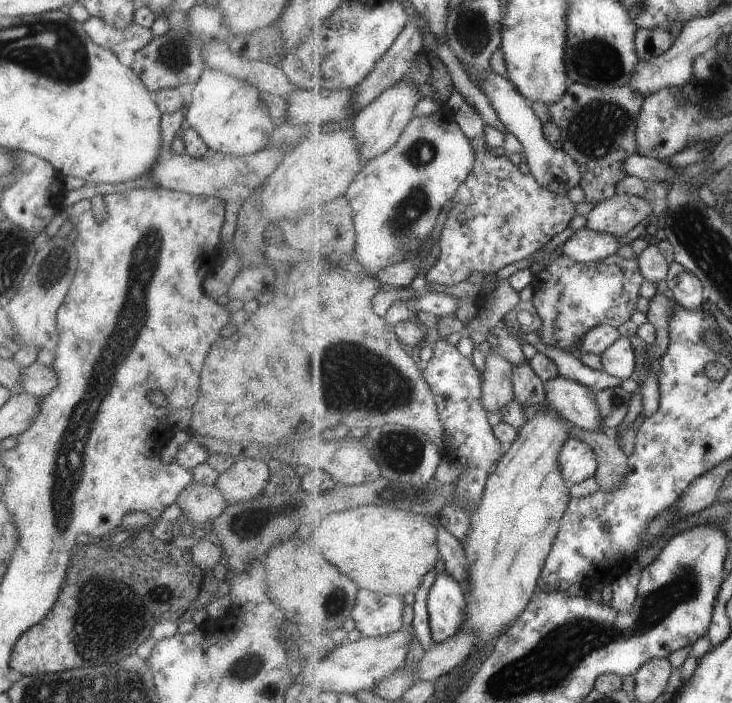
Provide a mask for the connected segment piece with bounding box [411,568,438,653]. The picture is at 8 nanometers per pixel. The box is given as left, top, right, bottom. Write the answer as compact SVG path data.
M432 568L432 570L426 574L424 582L422 582L418 590L416 590L416 602L412 604L413 621L411 628L414 629L418 640L422 642L422 646L424 646L426 653L430 651L432 643L434 642L430 627L428 595L432 586L434 586L434 582L436 582L437 577L437 572L434 570L434 568Z

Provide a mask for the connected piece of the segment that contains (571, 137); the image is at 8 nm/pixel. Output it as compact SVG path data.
M573 83L564 97L549 105L553 120L562 127L564 149L580 163L584 175L580 185L585 190L585 200L595 206L616 196L618 184L629 176L625 165L630 157L639 152L639 122L646 102L647 98L632 85L600 90L584 83Z

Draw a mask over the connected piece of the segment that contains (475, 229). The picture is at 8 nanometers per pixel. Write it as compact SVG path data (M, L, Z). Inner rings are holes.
M478 136L472 142L477 149L477 161L468 180L456 193L455 205L440 238L441 255L426 276L429 282L452 286L468 280L470 274L476 270L485 274L500 272L513 262L524 260L548 246L560 232L570 228L572 220L578 215L576 204L568 196L548 190L534 173L524 174L509 156L492 154L492 146L486 137Z

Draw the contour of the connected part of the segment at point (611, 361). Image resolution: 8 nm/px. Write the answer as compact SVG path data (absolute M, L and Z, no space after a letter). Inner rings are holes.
M623 336L615 342L606 352L603 352L605 370L614 376L631 379L636 372L636 348L630 337Z

